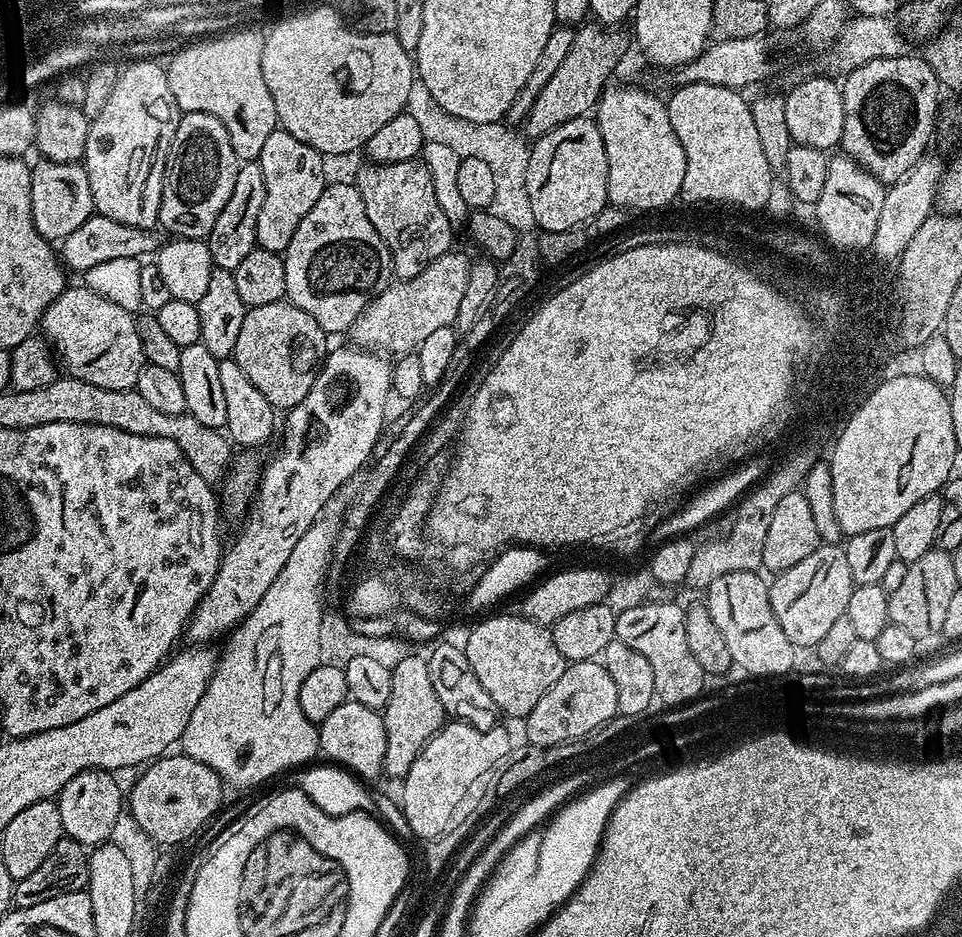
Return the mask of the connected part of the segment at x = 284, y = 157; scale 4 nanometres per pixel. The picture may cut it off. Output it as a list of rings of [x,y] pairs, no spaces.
[[[278,126],[270,138],[266,138],[258,163],[262,178],[266,178],[266,199],[262,201],[262,211],[258,214],[256,243],[261,248],[282,254],[290,246],[290,238],[294,238],[294,230],[298,230],[302,218],[306,218],[314,202],[322,198],[326,186],[326,160],[321,152],[306,146],[306,142],[298,142],[294,134]]]

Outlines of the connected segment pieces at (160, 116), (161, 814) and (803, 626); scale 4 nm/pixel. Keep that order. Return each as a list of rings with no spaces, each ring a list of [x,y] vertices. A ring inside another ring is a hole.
[[[140,60],[120,72],[114,90],[110,90],[110,98],[106,98],[99,112],[91,117],[82,161],[90,178],[92,207],[99,215],[114,218],[114,222],[126,222],[126,226],[155,229],[159,225],[164,163],[168,160],[168,151],[174,142],[181,115],[163,63]]]
[[[165,754],[151,761],[133,782],[132,793],[126,796],[126,808],[132,811],[133,822],[160,844],[180,844],[192,835],[193,839],[225,803],[226,785],[218,773],[189,756],[172,755]]]
[[[821,543],[820,547],[814,549],[806,558],[802,558],[802,562],[790,566],[790,570],[779,573],[773,580],[776,581],[771,581],[768,597],[774,610],[774,618],[778,618],[778,626],[782,626],[782,632],[786,634],[788,641],[800,650],[815,649],[816,644],[822,642],[822,637],[830,631],[830,626],[834,626],[838,618],[845,616],[854,587],[850,565],[846,563],[846,554],[840,544]]]

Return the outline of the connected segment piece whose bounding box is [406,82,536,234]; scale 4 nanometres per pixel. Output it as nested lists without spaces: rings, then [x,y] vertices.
[[[413,82],[410,86],[410,98],[406,109],[412,118],[417,119],[418,126],[427,142],[439,142],[450,146],[454,154],[460,157],[473,156],[487,162],[494,174],[494,202],[490,211],[494,218],[502,218],[510,226],[514,226],[517,234],[531,233],[536,228],[534,209],[530,206],[530,198],[526,190],[526,170],[530,162],[530,140],[527,135],[515,136],[507,123],[479,124],[466,122],[466,118],[454,118],[454,114],[446,114],[438,102],[434,102],[434,94],[426,90],[426,86]]]

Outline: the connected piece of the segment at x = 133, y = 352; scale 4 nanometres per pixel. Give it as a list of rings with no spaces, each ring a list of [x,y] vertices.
[[[87,286],[80,288],[65,287],[62,294],[44,312],[42,332],[49,345],[54,349],[63,371],[82,382],[91,382],[94,386],[102,386],[106,390],[126,390],[135,388],[138,374],[142,374],[145,366],[142,342],[136,329],[137,317],[133,313],[122,310],[122,306],[114,306],[114,302],[106,302],[96,296],[94,290]]]

